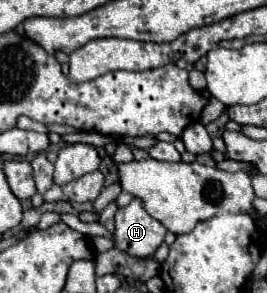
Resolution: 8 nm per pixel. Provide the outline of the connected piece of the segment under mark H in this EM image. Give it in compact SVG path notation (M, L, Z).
M134 198L128 206L118 208L114 230L114 242L118 250L136 258L150 258L164 242L164 234L166 228L148 212L144 212L140 200Z

